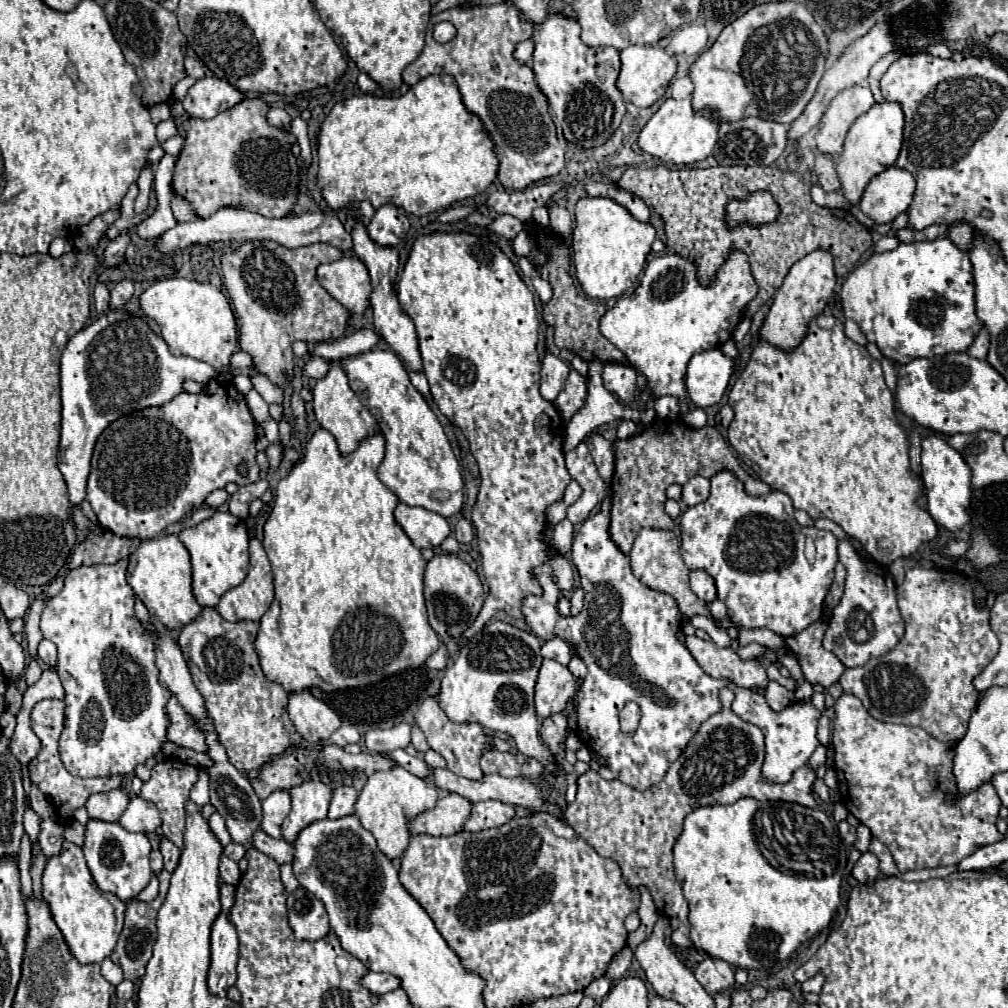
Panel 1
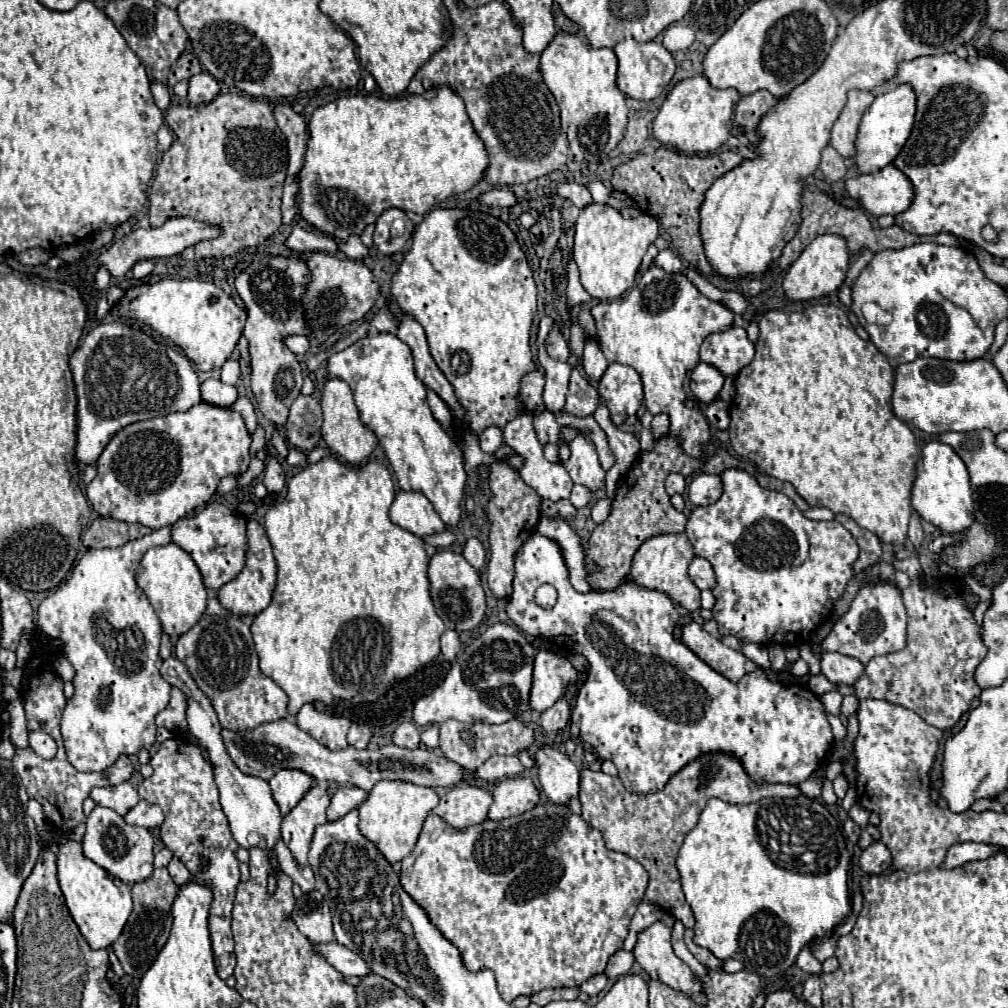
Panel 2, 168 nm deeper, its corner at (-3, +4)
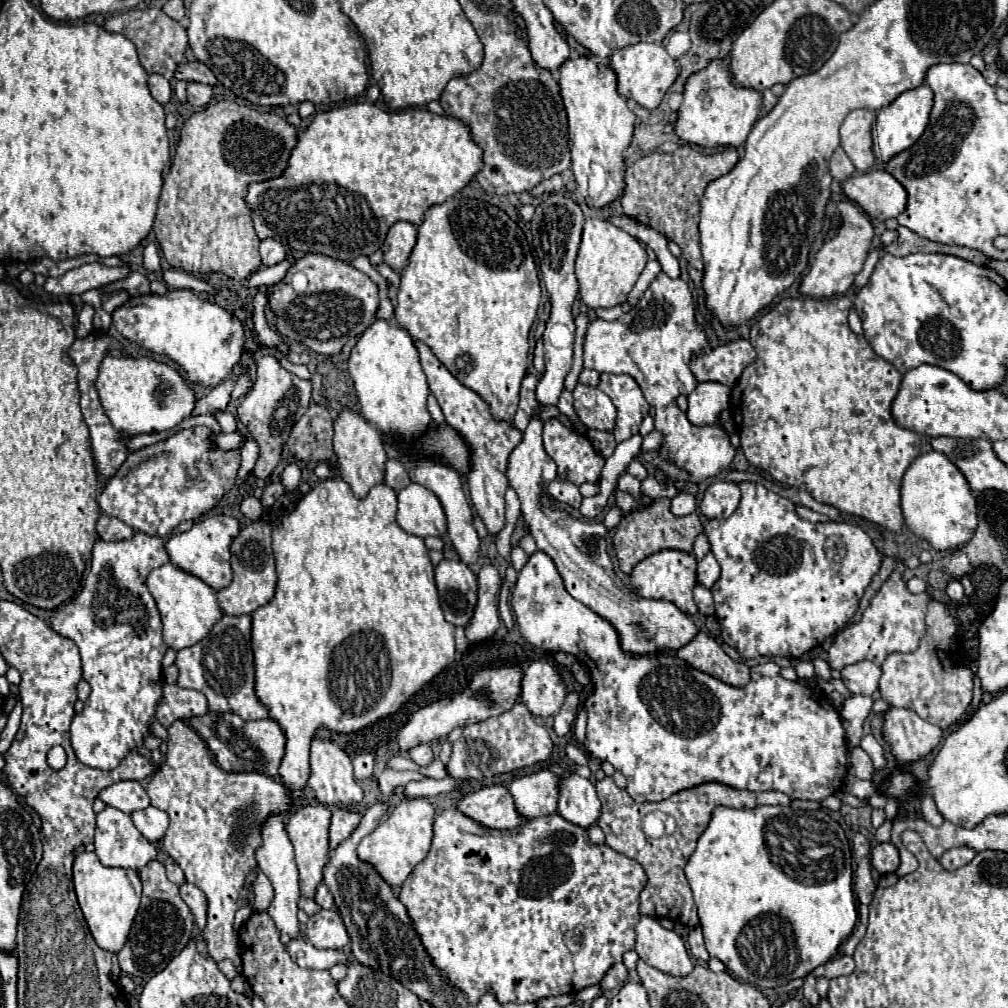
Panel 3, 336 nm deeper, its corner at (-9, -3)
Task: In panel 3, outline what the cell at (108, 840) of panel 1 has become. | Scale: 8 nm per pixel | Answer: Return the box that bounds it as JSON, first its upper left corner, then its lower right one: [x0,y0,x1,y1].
[95,806,155,870]

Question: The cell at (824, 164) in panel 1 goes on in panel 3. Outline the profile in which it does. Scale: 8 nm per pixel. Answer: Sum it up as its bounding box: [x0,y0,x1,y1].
[829,146,855,182]

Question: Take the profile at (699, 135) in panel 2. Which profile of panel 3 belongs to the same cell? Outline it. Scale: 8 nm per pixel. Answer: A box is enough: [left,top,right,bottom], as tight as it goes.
[675,60,763,146]

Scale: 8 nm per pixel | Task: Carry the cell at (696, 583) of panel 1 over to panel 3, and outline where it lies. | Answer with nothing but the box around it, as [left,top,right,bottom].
[697,552,719,588]

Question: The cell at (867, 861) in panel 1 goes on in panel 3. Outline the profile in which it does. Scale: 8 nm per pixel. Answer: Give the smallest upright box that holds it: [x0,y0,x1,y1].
[871,842,899,874]

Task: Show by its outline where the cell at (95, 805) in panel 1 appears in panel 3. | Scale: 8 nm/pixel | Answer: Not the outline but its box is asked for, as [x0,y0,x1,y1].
[99,780,149,814]

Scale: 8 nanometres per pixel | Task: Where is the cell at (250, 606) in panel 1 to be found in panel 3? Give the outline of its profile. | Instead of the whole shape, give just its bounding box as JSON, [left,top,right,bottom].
[217,522,277,616]

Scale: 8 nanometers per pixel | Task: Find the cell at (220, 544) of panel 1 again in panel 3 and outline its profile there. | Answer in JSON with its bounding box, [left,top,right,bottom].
[165,514,239,590]

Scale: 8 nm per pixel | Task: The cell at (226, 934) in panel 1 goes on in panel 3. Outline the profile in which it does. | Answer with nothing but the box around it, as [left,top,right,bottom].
[147,720,295,970]

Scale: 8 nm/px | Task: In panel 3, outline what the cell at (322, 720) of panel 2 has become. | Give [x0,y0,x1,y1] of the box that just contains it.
[307,740,363,806]

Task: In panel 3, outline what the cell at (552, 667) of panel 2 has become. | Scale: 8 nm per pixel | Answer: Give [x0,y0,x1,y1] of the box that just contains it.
[519,660,565,716]

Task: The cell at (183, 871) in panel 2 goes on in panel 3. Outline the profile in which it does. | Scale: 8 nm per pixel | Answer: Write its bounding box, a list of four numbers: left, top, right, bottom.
[179,882,207,930]

